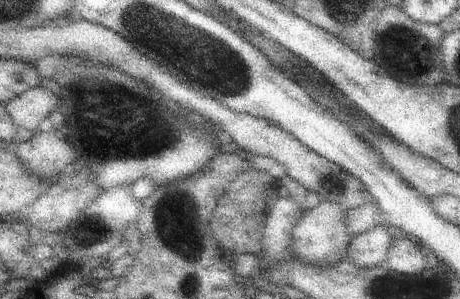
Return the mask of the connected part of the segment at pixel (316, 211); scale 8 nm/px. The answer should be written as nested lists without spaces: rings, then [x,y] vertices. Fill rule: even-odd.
[[[321,198],[318,204],[309,206],[303,213],[292,237],[294,240],[290,249],[294,250],[296,256],[302,256],[302,260],[310,260],[312,264],[336,264],[349,256],[349,245],[353,240],[348,228],[348,212],[340,202]]]

